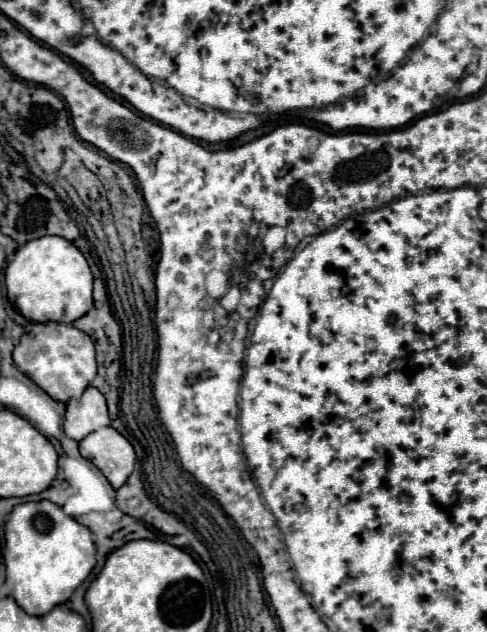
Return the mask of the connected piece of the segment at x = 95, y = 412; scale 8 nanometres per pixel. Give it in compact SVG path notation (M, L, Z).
M88 386L80 398L72 398L66 404L64 432L68 438L80 442L84 436L110 424L106 400L100 390Z

